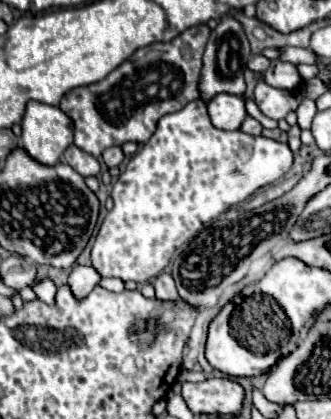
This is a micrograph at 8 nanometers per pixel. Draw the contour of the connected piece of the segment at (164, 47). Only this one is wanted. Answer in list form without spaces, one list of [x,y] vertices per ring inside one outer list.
[[[206,24],[192,26],[192,28],[184,30],[182,34],[178,34],[176,38],[172,38],[170,42],[156,42],[156,44],[150,44],[146,48],[136,50],[130,58],[132,66],[128,66],[128,60],[126,60],[118,68],[114,68],[104,80],[88,84],[88,86],[74,88],[68,94],[64,94],[64,98],[60,102],[60,108],[74,122],[74,144],[78,148],[86,150],[88,154],[96,156],[96,158],[106,148],[122,146],[124,142],[146,144],[150,140],[150,136],[154,134],[158,120],[164,114],[178,112],[188,102],[200,100],[198,84],[200,84],[200,70],[202,70],[202,54],[204,54],[204,46],[206,46],[208,36],[210,36],[210,28]]]

